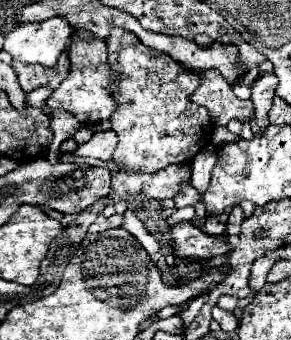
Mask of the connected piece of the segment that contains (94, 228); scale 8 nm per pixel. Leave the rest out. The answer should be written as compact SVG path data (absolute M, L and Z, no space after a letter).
M102 213L99 214L97 219L90 225L88 233L101 233L108 229L118 228L122 225L122 215L112 215L112 217L105 217Z

